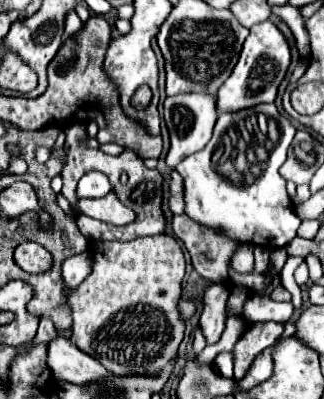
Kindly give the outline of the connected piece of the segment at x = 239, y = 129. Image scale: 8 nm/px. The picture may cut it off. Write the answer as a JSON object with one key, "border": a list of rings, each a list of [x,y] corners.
{"border":[[[259,104],[235,114],[219,114],[209,144],[201,152],[187,156],[175,168],[183,178],[185,214],[191,220],[209,226],[215,232],[223,232],[237,242],[249,242],[257,246],[267,246],[269,242],[271,250],[287,246],[297,234],[299,218],[295,208],[291,208],[291,198],[285,190],[285,180],[281,178],[279,168],[287,158],[287,148],[295,132],[295,126],[277,112],[275,104]]]}

